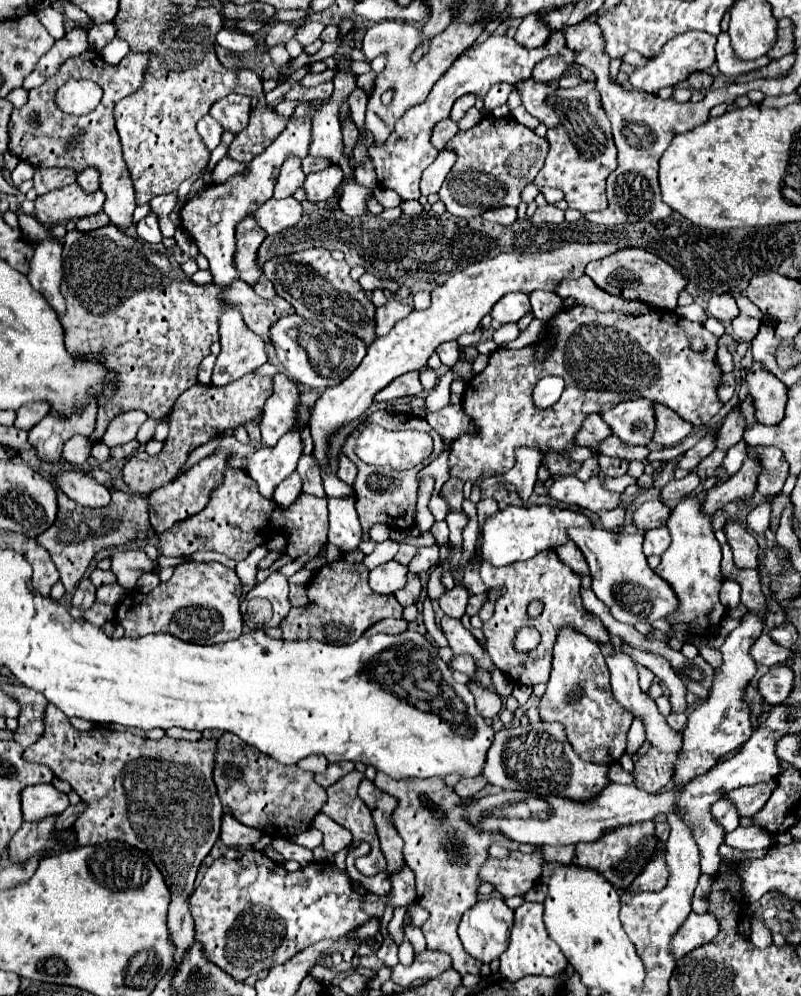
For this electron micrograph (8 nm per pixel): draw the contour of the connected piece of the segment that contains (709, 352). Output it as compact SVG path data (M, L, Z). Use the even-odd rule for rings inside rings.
M573 306L563 308L547 322L547 334L553 338L553 348L547 352L543 360L535 356L537 344L525 346L521 350L505 350L499 348L489 356L487 368L473 376L467 382L463 394L463 412L471 418L477 430L459 436L451 442L449 454L449 476L459 478L463 482L477 482L481 476L505 474L515 464L515 448L533 446L541 452L541 466L549 470L551 476L555 472L563 472L563 476L575 476L581 468L581 462L575 462L567 456L569 450L577 448L575 436L581 430L583 420L589 414L605 412L615 404L631 398L649 398L657 404L665 404L675 410L683 420L703 426L709 424L717 412L721 410L721 402L717 400L717 384L721 378L721 370L715 366L715 350L717 336L707 332L703 324L689 322L675 312L667 310L651 310L647 314L625 314L625 312L597 312L591 306ZM701 338L705 342L703 352L695 352L691 348L691 340ZM543 376L561 376L565 380L565 390L561 398L551 408L537 408L533 402L533 388Z

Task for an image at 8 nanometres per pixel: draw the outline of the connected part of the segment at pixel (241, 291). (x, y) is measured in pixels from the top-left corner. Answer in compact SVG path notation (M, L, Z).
M237 280L223 296L227 300L235 300L235 306L241 310L247 326L263 340L267 338L269 326L277 318L281 318L283 314L295 314L291 304L287 304L287 300L283 300L281 296L275 296L273 300L263 300L255 294L251 286L243 284L243 280Z

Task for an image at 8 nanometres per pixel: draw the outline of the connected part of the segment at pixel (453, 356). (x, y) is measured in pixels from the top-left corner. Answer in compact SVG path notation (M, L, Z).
M445 342L437 348L437 354L441 358L441 362L447 366L447 364L455 364L459 360L459 344L457 342Z

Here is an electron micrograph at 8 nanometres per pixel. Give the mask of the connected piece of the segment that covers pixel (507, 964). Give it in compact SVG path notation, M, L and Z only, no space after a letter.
M525 902L515 910L515 926L511 930L511 944L501 954L501 976L505 980L519 980L529 974L541 976L557 976L567 968L567 958L563 956L561 948L549 938L545 924L543 924L543 904Z

